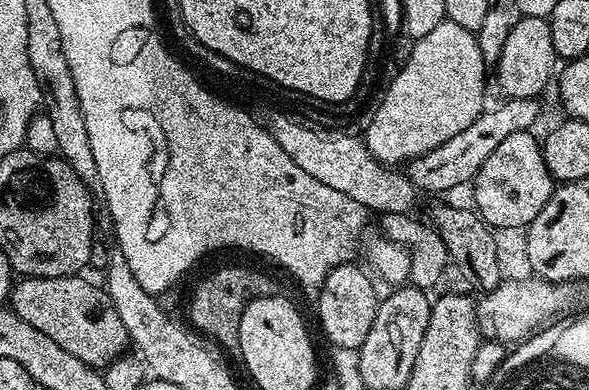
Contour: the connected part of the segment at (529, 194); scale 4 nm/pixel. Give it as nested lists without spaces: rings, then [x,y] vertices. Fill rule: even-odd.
[[[531,130],[510,133],[476,174],[470,190],[476,198],[475,210],[481,219],[493,229],[500,227],[527,228],[529,223],[542,213],[546,201],[550,201],[554,190],[554,180],[544,160],[544,149],[539,138],[532,136]]]

